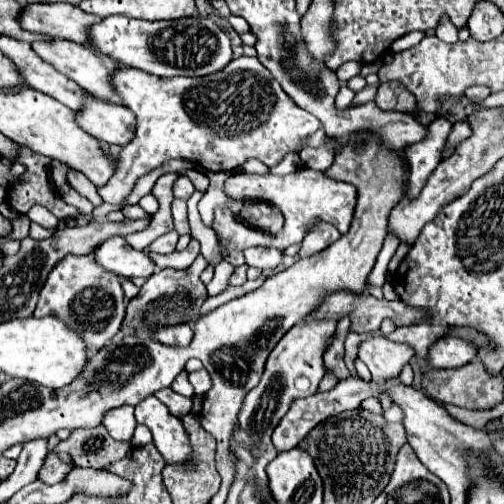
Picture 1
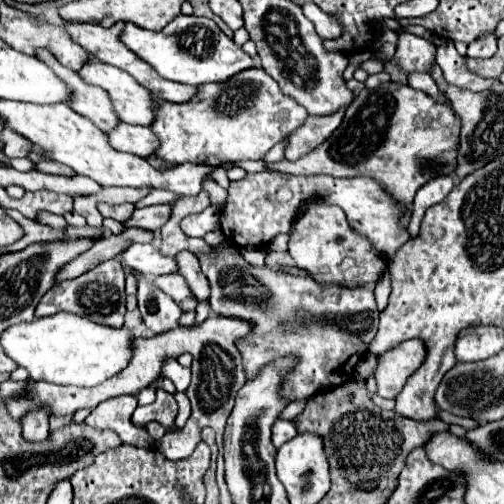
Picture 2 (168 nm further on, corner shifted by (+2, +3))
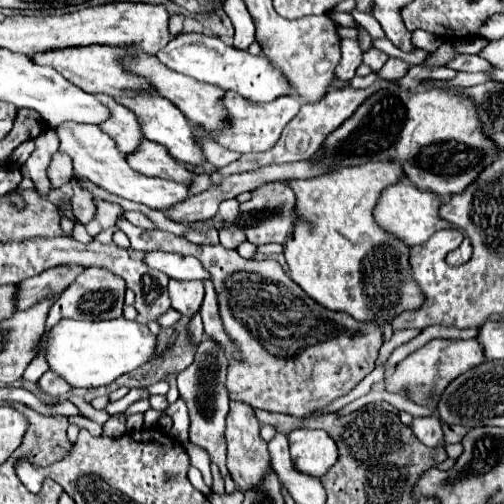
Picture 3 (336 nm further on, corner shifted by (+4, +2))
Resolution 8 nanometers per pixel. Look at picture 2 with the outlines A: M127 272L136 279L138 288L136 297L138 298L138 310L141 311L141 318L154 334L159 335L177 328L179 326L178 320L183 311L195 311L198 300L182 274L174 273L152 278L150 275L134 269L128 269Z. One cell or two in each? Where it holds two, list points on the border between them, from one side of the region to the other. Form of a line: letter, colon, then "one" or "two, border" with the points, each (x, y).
A: two, border (154, 278), (153, 281), (183, 310)

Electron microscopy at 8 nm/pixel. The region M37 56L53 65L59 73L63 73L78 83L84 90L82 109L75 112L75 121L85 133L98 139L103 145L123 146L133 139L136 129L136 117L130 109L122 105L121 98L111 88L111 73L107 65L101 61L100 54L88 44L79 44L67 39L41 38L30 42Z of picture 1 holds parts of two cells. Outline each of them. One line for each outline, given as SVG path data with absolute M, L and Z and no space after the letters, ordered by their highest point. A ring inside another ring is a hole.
M41 38L30 42L31 48L34 49L37 56L41 57L46 63L53 65L59 73L63 73L78 83L84 92L97 97L100 100L111 102L112 104L122 105L121 98L114 93L111 88L110 76L111 73L107 69L107 65L101 61L100 54L88 44L79 44L67 39Z
M84 92L82 98L82 109L75 112L75 121L85 133L88 133L94 139L98 139L105 146L123 146L129 143L133 139L136 129L136 117L130 109L127 109L124 105L100 100L87 92Z

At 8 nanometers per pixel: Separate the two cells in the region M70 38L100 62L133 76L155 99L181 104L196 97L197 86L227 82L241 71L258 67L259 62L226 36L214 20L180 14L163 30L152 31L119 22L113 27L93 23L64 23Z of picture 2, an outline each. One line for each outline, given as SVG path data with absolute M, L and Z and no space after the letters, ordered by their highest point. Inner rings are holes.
M180 14L160 31L145 30L128 22L121 38L138 58L153 66L160 76L193 87L227 82L239 72L259 66L257 59L251 58L220 30L214 20L206 17Z
M77 22L64 23L64 26L68 34L70 34L70 38L83 47L83 49L87 50L94 59L105 62L105 64L109 64L110 66L115 66L120 70L124 70L125 73L133 76L138 84L141 84L146 90L149 90L149 92L155 96L155 99L181 104L189 102L198 94L196 87L167 80L160 76L158 72L153 69L153 66L142 61L142 58L138 58L138 56L122 42L122 31L125 31L125 24L123 22L114 24L113 27L103 27L100 24Z

